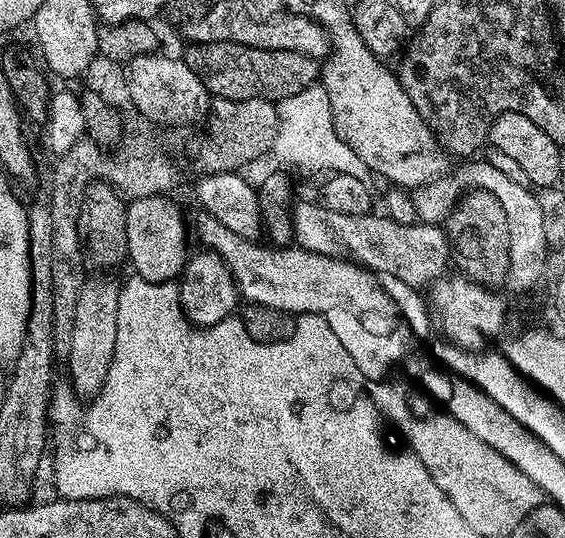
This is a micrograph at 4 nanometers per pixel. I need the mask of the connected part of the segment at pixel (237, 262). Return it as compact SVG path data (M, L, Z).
M203 212L197 213L196 218L196 234L200 237L201 247L207 248L211 253L217 254L226 265L228 270L232 273L232 279L236 281L236 289L239 297L245 303L255 304L258 306L266 306L268 308L278 308L286 311L287 314L299 316L301 314L320 314L326 320L328 325L334 331L334 336L337 337L338 342L342 344L342 348L350 353L350 358L358 364L359 371L366 370L366 362L370 360L372 366L372 358L382 358L382 342L406 342L406 344L415 345L415 342L424 339L428 334L428 329L431 328L432 322L428 319L428 310L424 307L424 302L420 299L421 291L415 286L406 284L402 280L398 280L389 274L377 274L375 270L367 270L364 266L359 266L356 262L348 262L345 258L331 258L330 256L322 256L318 252L310 252L309 250L301 250L299 248L277 248L271 244L263 244L259 241L243 238L234 232L230 232L230 228L226 228L226 224L218 224L218 220L214 220L214 216L205 214Z

